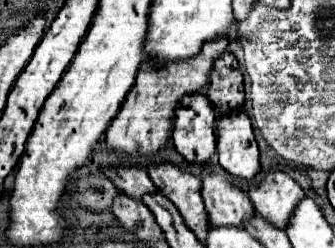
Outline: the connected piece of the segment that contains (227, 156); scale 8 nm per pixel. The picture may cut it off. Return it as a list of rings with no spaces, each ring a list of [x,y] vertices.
[[[245,112],[217,120],[217,154],[219,164],[233,178],[251,182],[261,172],[259,148]]]

